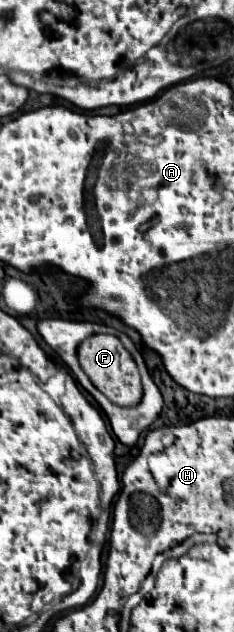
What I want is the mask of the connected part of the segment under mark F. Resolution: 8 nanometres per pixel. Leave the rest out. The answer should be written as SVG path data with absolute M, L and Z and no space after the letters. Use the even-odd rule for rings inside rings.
M108 334L90 336L90 340L86 340L80 346L80 366L84 368L84 372L88 372L96 388L100 388L114 404L130 408L132 404L140 402L142 388L140 388L140 374L136 362L132 360L128 350L122 346L122 342L116 336L108 336Z

